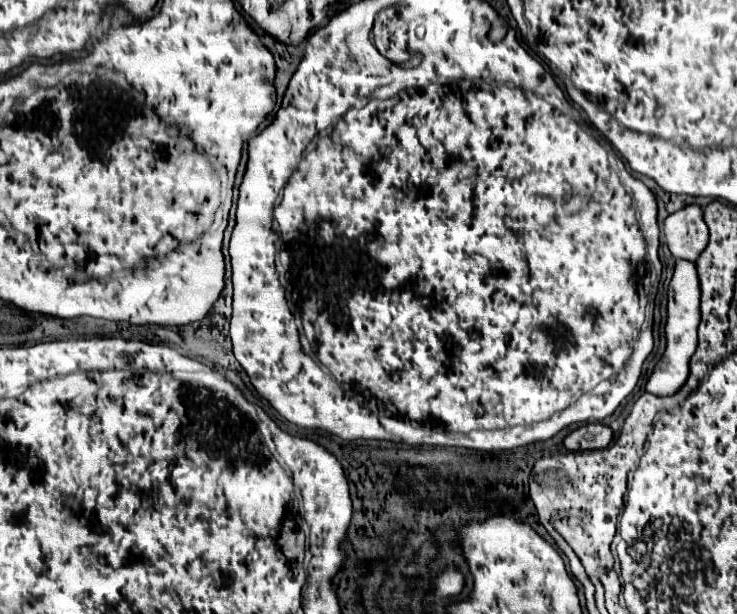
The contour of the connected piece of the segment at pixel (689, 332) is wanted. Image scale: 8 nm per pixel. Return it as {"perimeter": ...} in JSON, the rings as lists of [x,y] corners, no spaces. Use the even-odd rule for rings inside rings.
{"perimeter":[[[678,260],[674,276],[668,286],[668,318],[666,318],[666,352],[656,364],[654,372],[646,382],[646,392],[656,396],[670,396],[682,388],[688,378],[688,362],[698,344],[698,324],[700,324],[700,286],[696,276],[696,266],[686,260]]]}

